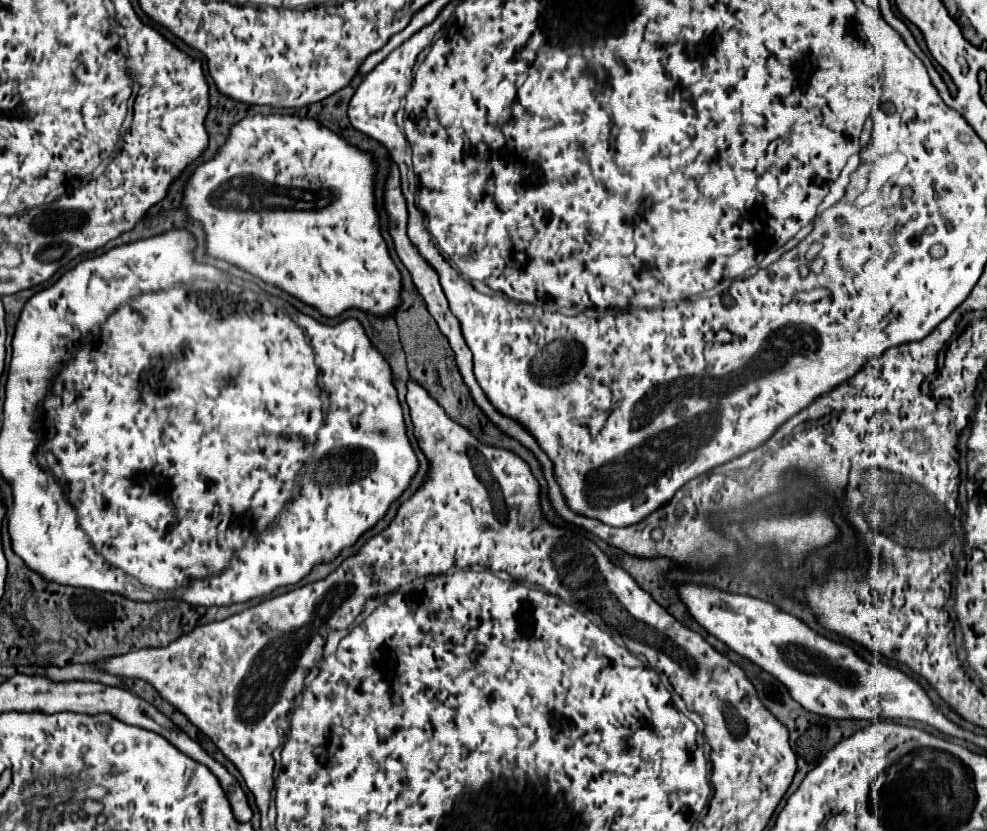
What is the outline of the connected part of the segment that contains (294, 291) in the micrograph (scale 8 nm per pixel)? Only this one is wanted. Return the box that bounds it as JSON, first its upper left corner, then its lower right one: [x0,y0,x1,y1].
[184,115,400,317]

